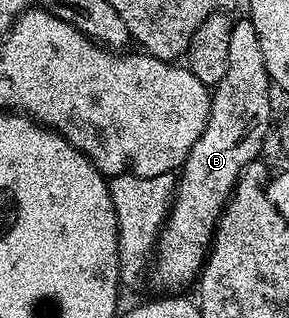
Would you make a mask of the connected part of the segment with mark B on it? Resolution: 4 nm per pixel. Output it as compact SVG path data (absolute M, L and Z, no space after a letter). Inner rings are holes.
M234 20L227 50L227 71L223 79L212 86L207 127L203 127L203 135L199 135L179 170L169 216L157 236L151 273L165 288L162 290L181 291L184 285L192 286L196 282L205 264L207 246L213 240L217 220L225 210L243 167L262 156L271 116L270 84L269 72L263 63L263 47L259 47L259 35L255 35L252 21Z

